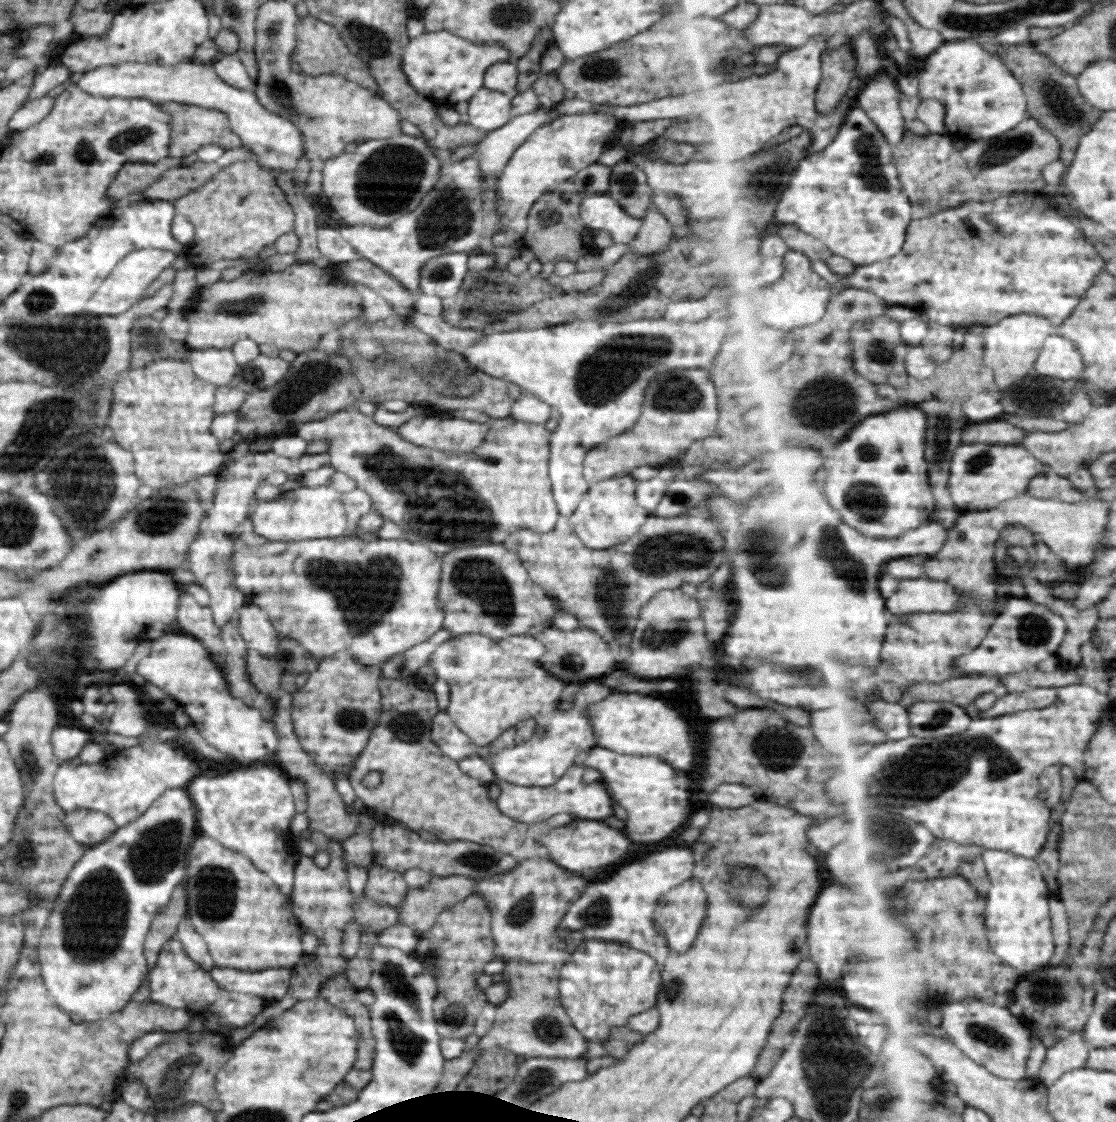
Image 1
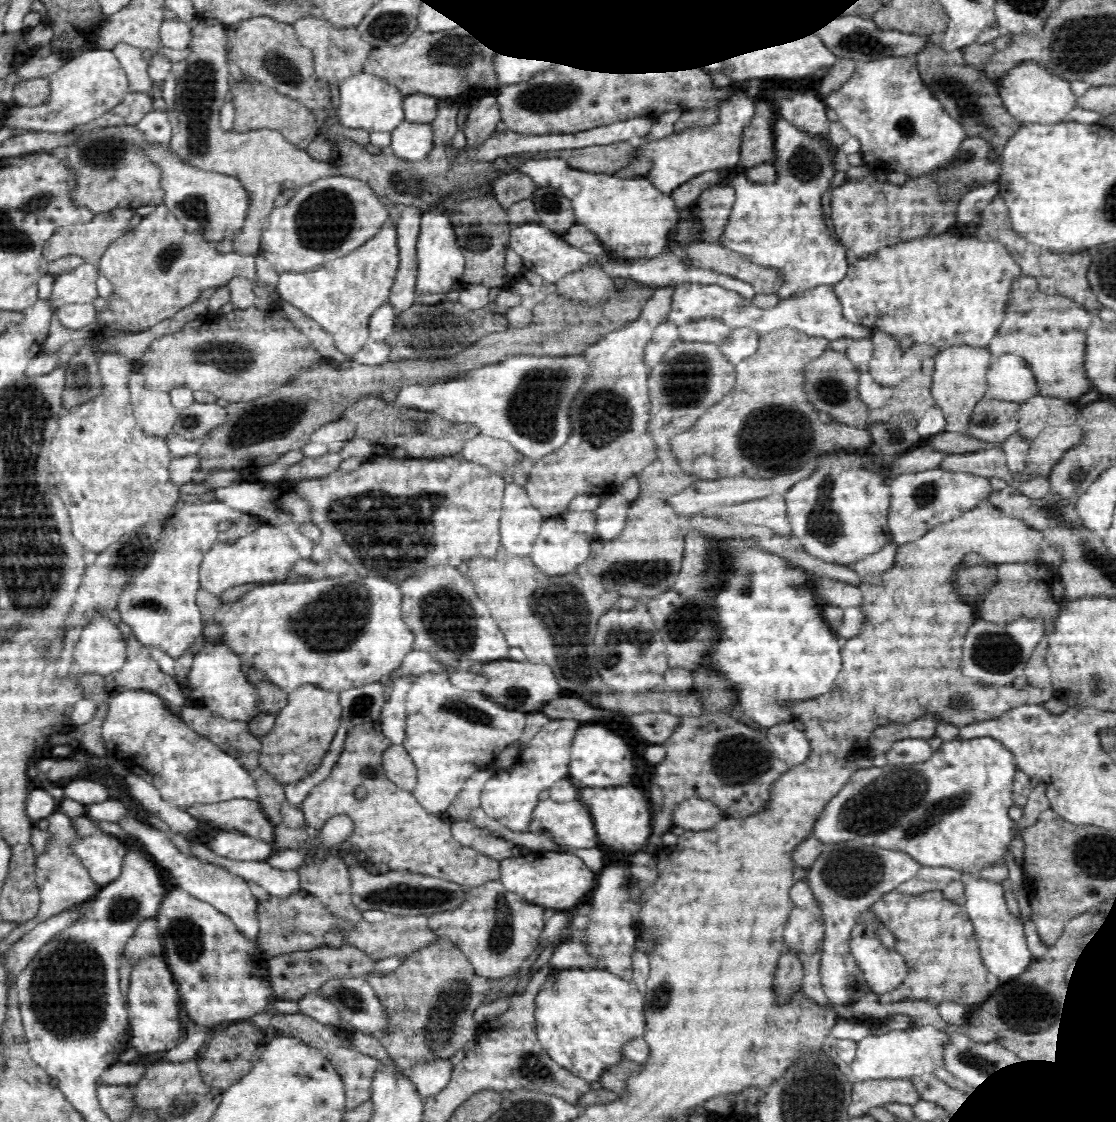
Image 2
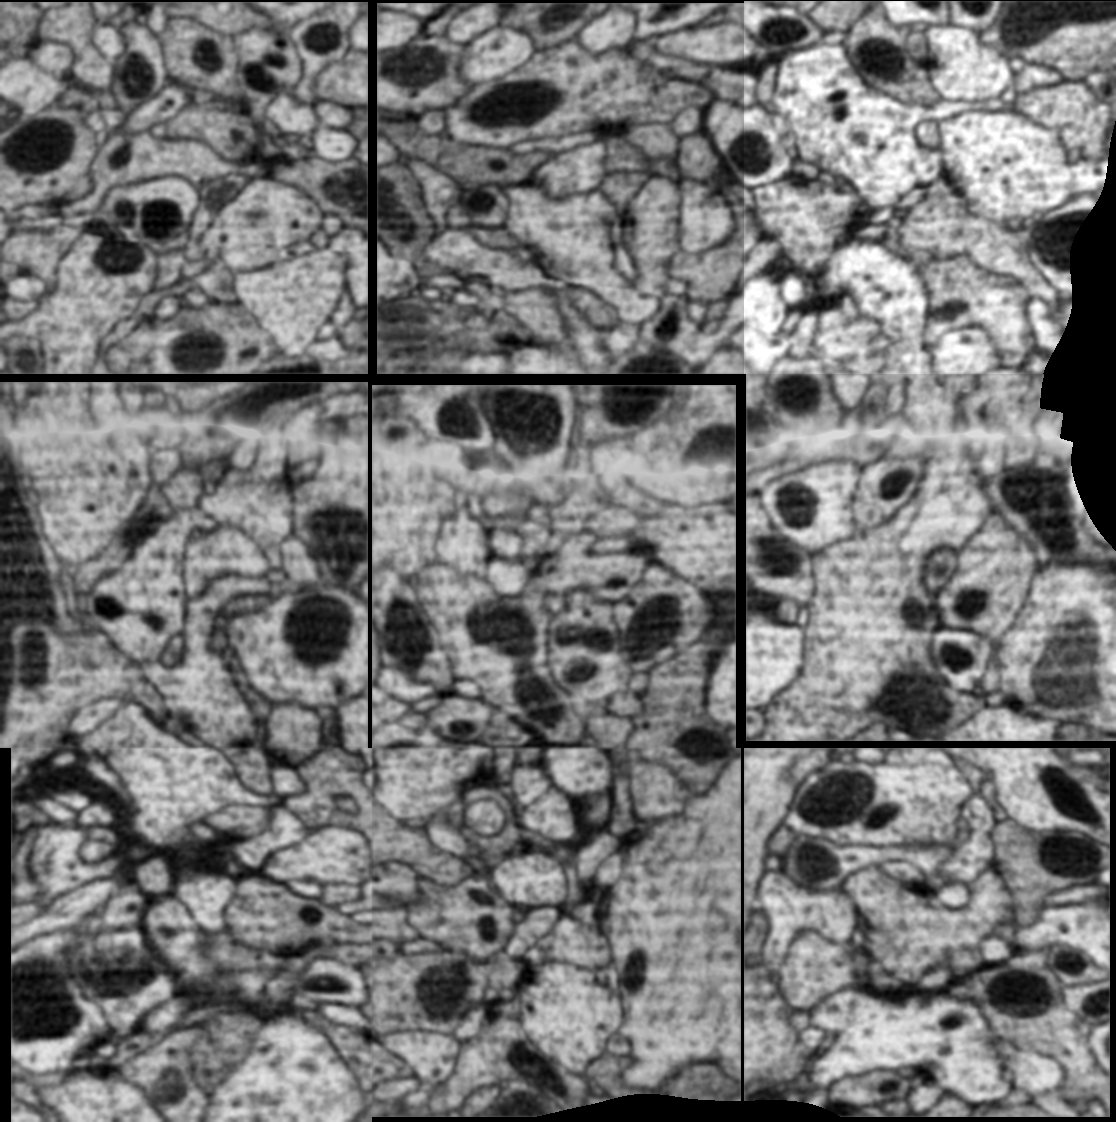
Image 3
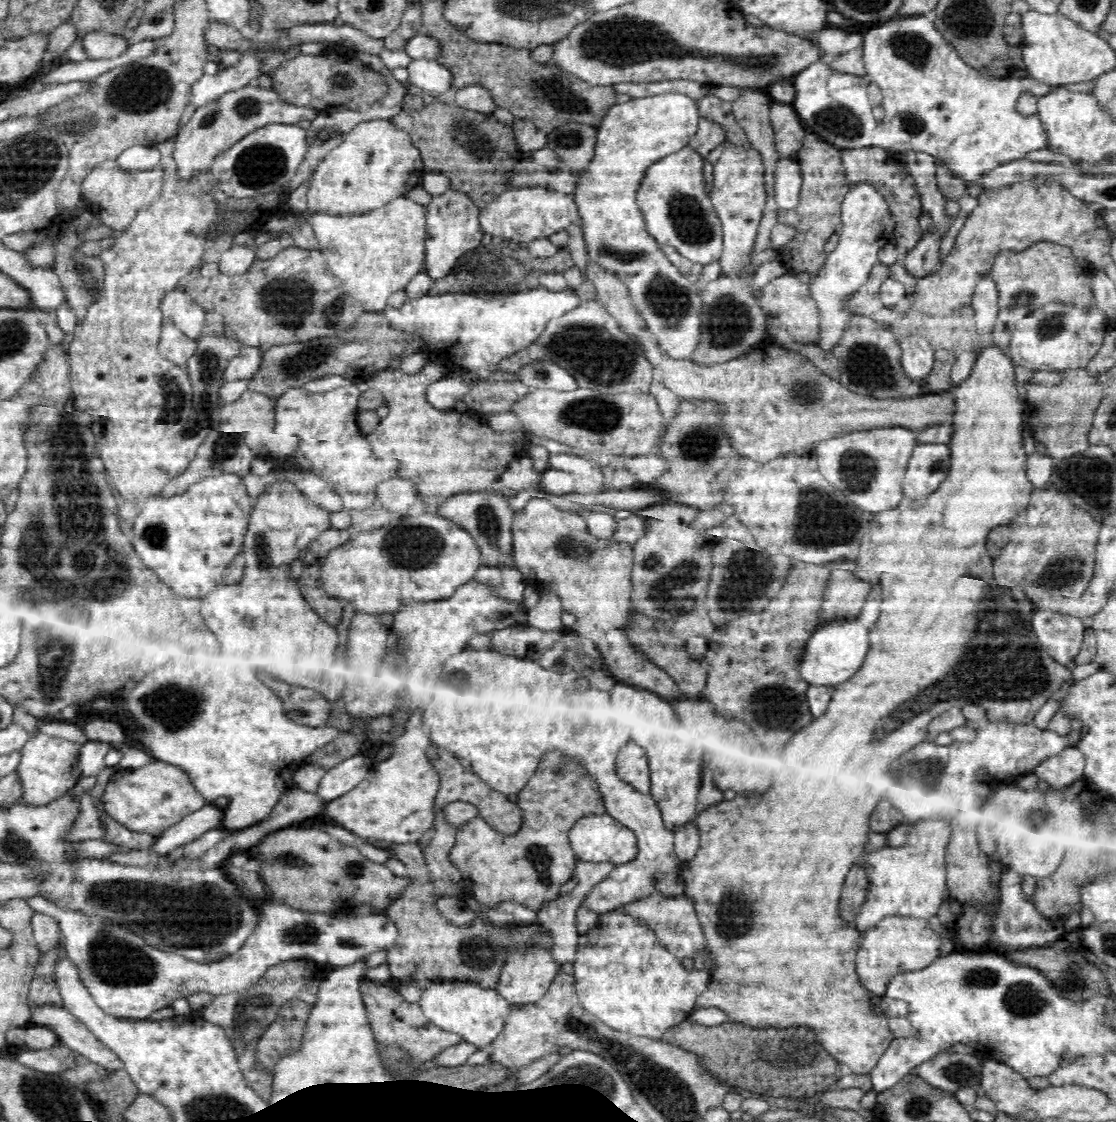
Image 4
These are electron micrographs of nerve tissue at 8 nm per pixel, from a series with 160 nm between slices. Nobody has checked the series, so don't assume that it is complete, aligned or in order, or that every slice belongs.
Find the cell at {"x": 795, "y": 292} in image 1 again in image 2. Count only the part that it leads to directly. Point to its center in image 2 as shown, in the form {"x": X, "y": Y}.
{"x": 740, "y": 343}

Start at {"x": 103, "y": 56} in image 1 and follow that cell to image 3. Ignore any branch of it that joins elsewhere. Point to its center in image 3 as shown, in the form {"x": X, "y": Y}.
{"x": 22, "y": 83}

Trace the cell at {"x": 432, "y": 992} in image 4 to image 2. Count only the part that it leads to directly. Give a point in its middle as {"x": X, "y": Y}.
{"x": 431, "y": 1079}

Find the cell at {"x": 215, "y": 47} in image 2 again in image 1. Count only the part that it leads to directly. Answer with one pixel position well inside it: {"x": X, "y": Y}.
{"x": 330, "y": 112}

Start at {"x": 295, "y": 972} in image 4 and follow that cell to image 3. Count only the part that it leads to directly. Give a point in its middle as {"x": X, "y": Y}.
{"x": 161, "y": 1069}

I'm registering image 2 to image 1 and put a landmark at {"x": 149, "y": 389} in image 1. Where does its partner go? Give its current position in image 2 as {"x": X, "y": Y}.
{"x": 93, "y": 442}

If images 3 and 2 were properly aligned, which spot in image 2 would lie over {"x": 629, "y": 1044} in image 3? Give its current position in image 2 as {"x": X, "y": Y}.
{"x": 663, "y": 1054}

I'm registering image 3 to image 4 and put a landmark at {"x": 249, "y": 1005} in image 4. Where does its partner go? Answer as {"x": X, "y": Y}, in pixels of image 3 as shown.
{"x": 179, "y": 1053}

